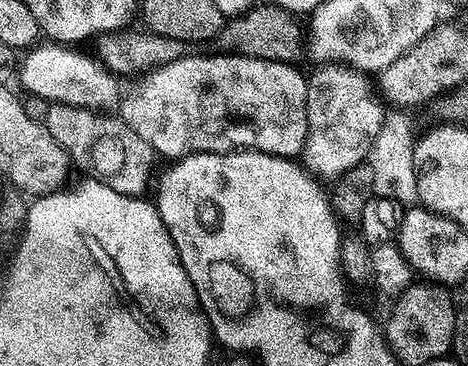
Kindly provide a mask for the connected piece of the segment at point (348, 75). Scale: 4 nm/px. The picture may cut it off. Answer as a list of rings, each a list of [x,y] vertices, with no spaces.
[[[323,65],[314,71],[307,79],[308,132],[300,160],[310,176],[333,182],[369,157],[372,142],[380,134],[384,106],[379,99],[373,100],[376,92],[366,81],[367,73],[345,65]]]

